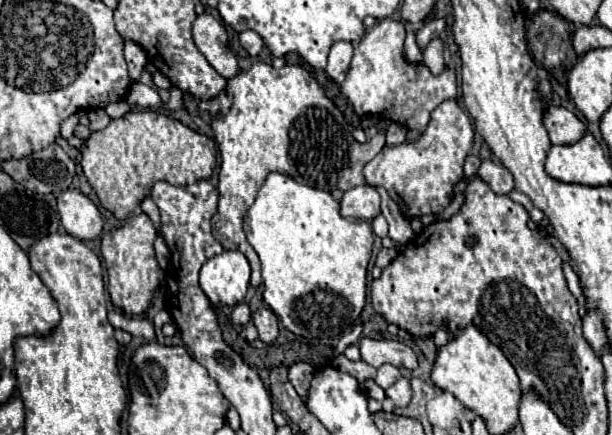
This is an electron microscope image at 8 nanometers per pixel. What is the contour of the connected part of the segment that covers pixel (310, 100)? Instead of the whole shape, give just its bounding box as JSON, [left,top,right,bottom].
[205,63,385,285]

